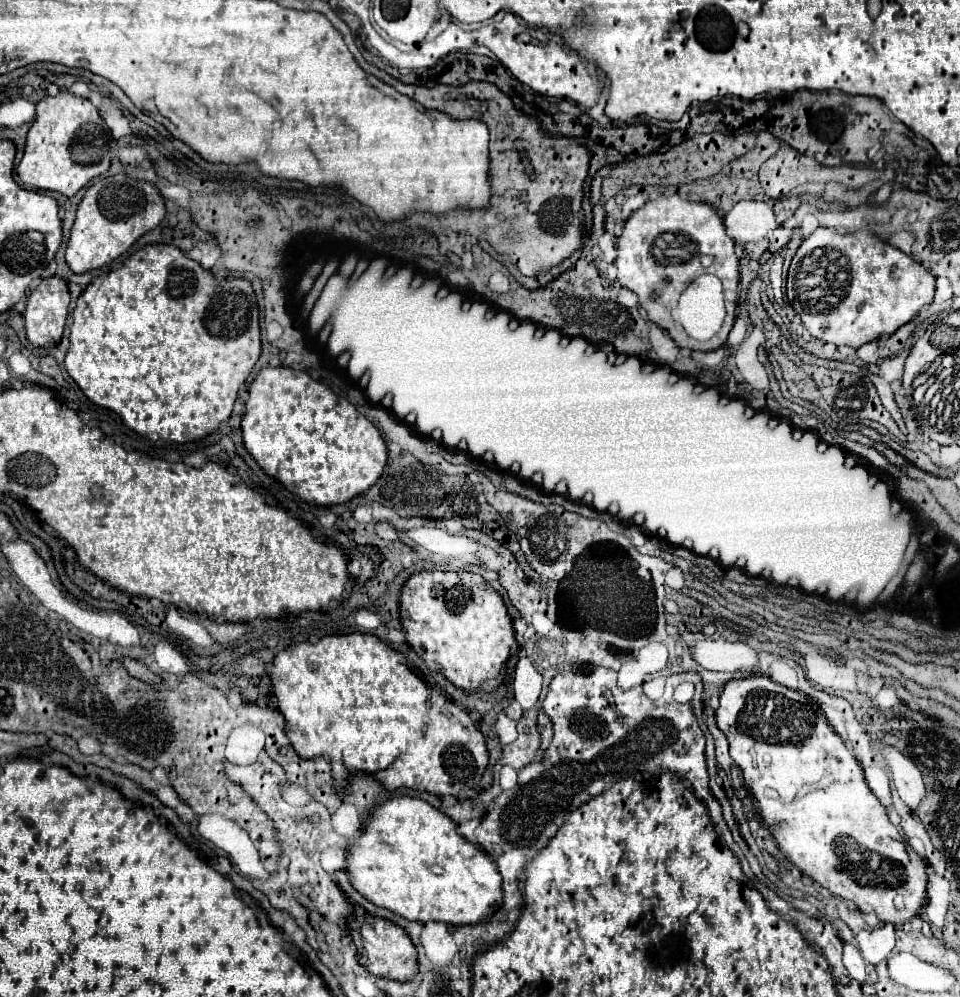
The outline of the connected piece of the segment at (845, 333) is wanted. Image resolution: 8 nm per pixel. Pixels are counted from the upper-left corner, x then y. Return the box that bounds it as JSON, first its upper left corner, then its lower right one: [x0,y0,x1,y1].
[789,227,935,349]

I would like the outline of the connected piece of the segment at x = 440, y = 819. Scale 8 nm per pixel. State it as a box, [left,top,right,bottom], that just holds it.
[345,795,501,927]

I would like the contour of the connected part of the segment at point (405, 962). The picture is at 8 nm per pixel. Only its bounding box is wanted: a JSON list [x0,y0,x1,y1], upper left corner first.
[347,911,417,981]

